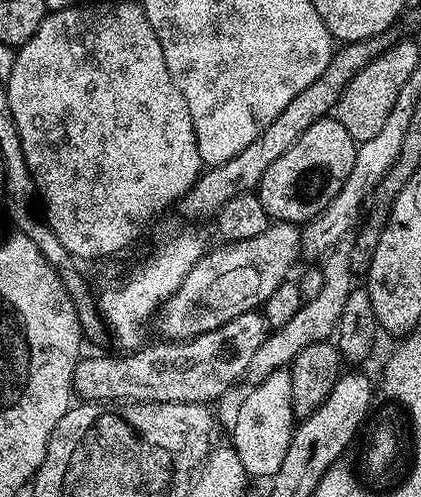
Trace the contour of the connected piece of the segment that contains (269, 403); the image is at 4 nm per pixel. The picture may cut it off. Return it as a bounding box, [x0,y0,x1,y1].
[231,370,295,478]

